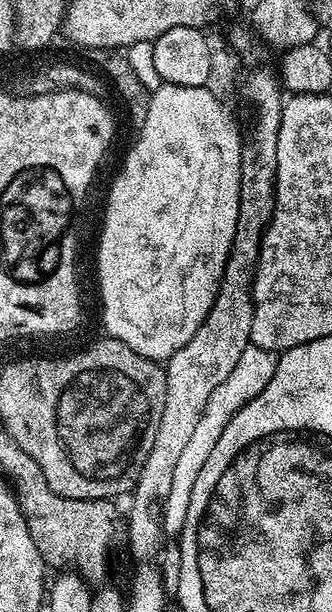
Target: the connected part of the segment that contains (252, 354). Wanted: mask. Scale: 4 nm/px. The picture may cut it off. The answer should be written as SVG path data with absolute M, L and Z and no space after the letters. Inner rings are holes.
M250 345L239 355L238 362L228 377L210 393L203 414L198 417L198 422L190 433L189 441L186 441L182 453L178 453L178 461L174 464L174 475L170 477L170 493L164 502L162 516L162 527L167 534L169 531L172 537L179 536L180 530L184 528L186 509L190 501L190 493L194 489L194 481L198 481L198 475L203 473L202 465L206 465L206 457L210 457L222 429L238 409L244 407L269 384L274 372L276 372L275 354Z

